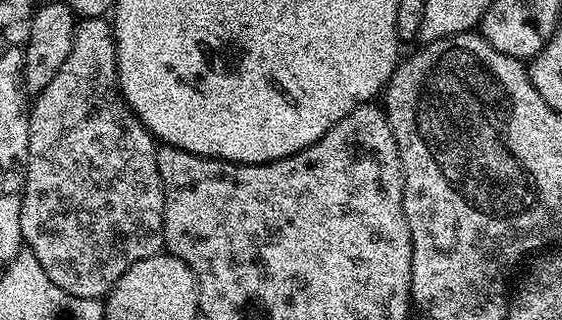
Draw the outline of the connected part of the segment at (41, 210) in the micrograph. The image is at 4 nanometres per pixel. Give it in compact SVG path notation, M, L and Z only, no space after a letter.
M88 16L80 19L75 26L75 37L73 38L73 48L69 50L69 58L65 58L61 70L57 70L57 74L53 74L53 82L49 82L49 86L45 86L45 90L38 93L34 97L35 105L30 105L27 125L29 126L29 162L27 163L27 177L23 183L23 201L21 202L21 234L23 235L23 243L35 255L37 262L41 262L41 270L45 270L45 274L49 274L49 282L53 282L53 286L61 286L61 290L65 290L65 294L73 294L77 298L85 298L86 300L99 300L106 297L111 287L115 285L121 278L121 274L125 274L125 270L129 270L129 266L133 266L133 262L141 262L141 258L149 258L150 256L158 256L164 251L163 247L163 215L165 214L165 194L161 186L161 170L157 166L157 141L151 132L141 121L139 121L134 112L131 111L127 101L123 99L119 91L119 71L117 70L117 50L115 49L115 29L110 19L102 16Z

